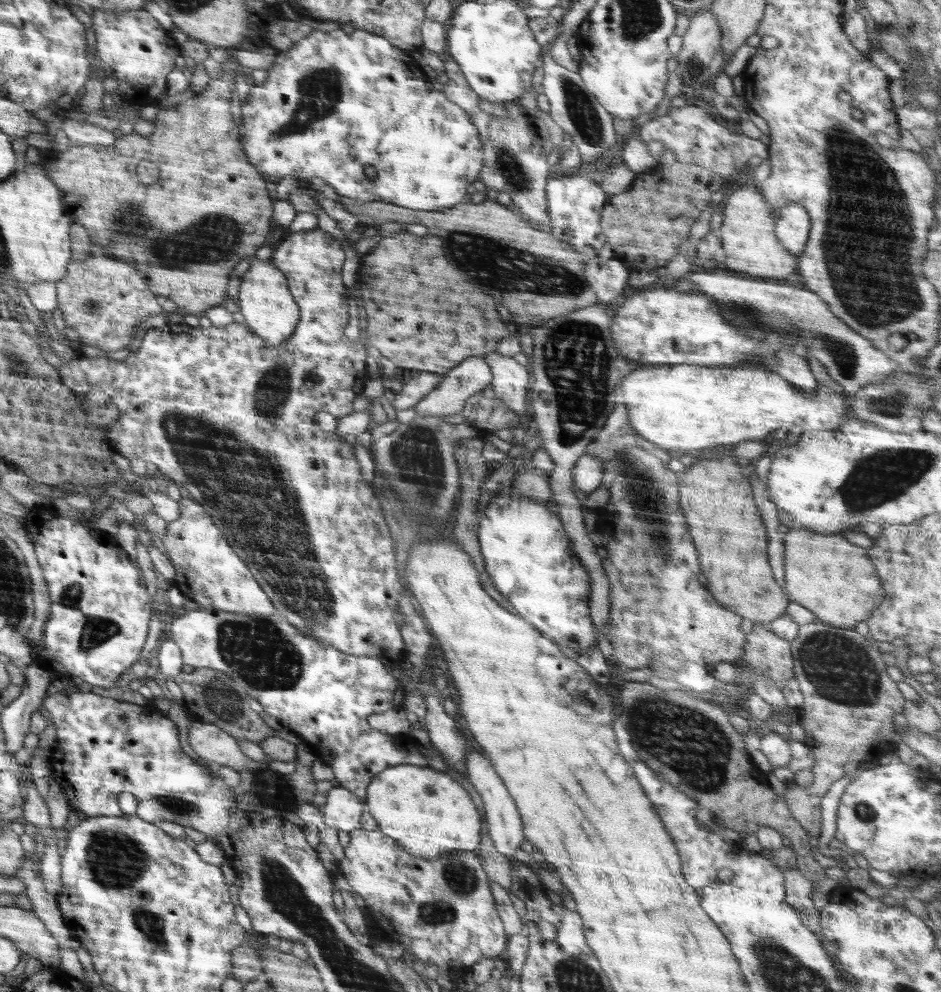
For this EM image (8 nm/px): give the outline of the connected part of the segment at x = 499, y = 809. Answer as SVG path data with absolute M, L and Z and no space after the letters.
M468 750L466 753L466 772L468 772L468 780L472 782L476 792L480 795L484 802L484 816L486 827L488 827L488 835L494 841L494 847L499 853L507 857L514 856L516 850L521 848L521 844L525 838L523 835L523 822L520 813L512 796L508 794L506 786L502 782L500 776L496 776L492 761L488 760L488 756L484 756L482 751Z

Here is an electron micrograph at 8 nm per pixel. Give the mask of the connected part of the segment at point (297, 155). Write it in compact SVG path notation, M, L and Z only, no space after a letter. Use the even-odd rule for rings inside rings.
M342 29L332 30L332 32L321 32L318 30L312 31L308 36L302 38L299 42L293 44L293 48L289 50L284 50L282 52L277 52L276 60L273 66L268 70L268 79L265 80L262 86L252 86L252 90L249 90L249 97L244 105L242 105L242 124L237 126L237 138L240 138L242 142L242 147L244 147L244 153L248 157L248 162L259 171L261 176L269 178L270 182L278 184L278 182L285 176L295 177L299 183L299 179L312 179L312 177L320 178L324 183L332 186L334 190L342 196L348 197L349 199L356 199L358 202L370 202L374 200L380 200L404 207L410 208L413 211L444 211L450 210L452 207L456 207L463 202L463 198L470 195L471 189L479 181L479 175L481 169L483 168L483 152L482 152L482 139L480 139L480 134L478 134L478 127L472 123L470 116L462 108L459 108L454 102L448 100L448 98L438 90L428 88L426 82L429 80L424 74L421 65L418 65L410 56L406 55L402 49L390 44L388 40L385 40L382 36L377 36L375 33L366 32L364 29L356 29L352 34L346 34ZM366 166L374 166L376 169L376 180L370 180L364 172Z

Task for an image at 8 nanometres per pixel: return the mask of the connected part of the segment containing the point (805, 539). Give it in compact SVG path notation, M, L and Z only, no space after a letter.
M795 527L782 536L784 546L784 570L786 591L792 602L811 610L818 621L835 627L852 629L865 621L886 597L876 567L870 562L868 549L856 546L841 534L822 535L808 529Z

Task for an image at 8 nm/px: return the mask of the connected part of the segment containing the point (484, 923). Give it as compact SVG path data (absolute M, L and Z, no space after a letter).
M360 828L353 830L349 835L350 842L348 846L343 848L345 855L342 860L337 862L336 874L340 874L346 878L346 882L352 886L353 892L356 891L358 896L362 896L364 899L365 910L371 916L371 920L367 924L371 933L376 932L377 936L382 940L403 944L406 949L406 954L417 956L422 962L427 964L429 971L434 975L438 972L445 972L445 970L454 974L458 967L472 966L482 958L491 958L503 964L508 938L505 934L502 921L498 916L498 912L496 912L496 902L494 896L492 896L492 890L490 890L489 878L481 866L481 858L476 851L448 851L438 857L426 859L406 852L406 849L400 843L386 836L380 829L366 830Z

